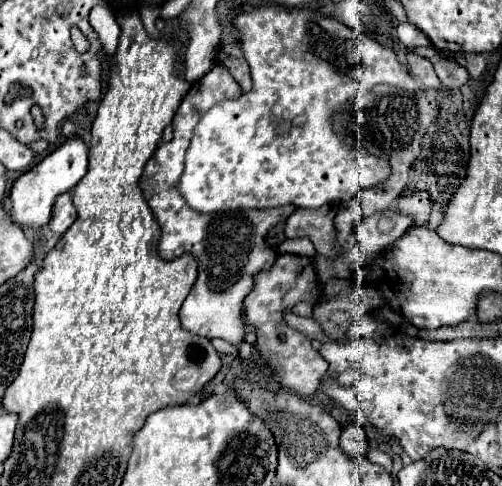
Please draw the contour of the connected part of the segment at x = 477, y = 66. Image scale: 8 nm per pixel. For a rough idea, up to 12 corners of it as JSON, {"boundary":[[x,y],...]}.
{"boundary":[[457,55],[455,61],[479,79],[485,71],[483,55]]}

